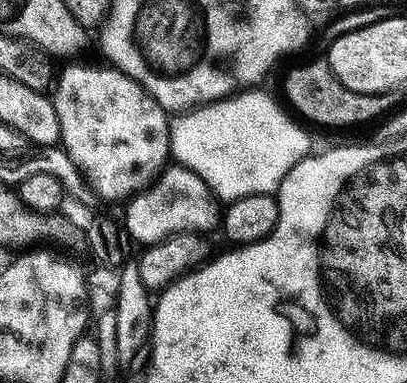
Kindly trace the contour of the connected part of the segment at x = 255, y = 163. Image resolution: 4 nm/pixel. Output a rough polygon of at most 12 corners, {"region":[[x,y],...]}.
{"region":[[262,88],[186,112],[170,149],[233,204],[311,153]]}

